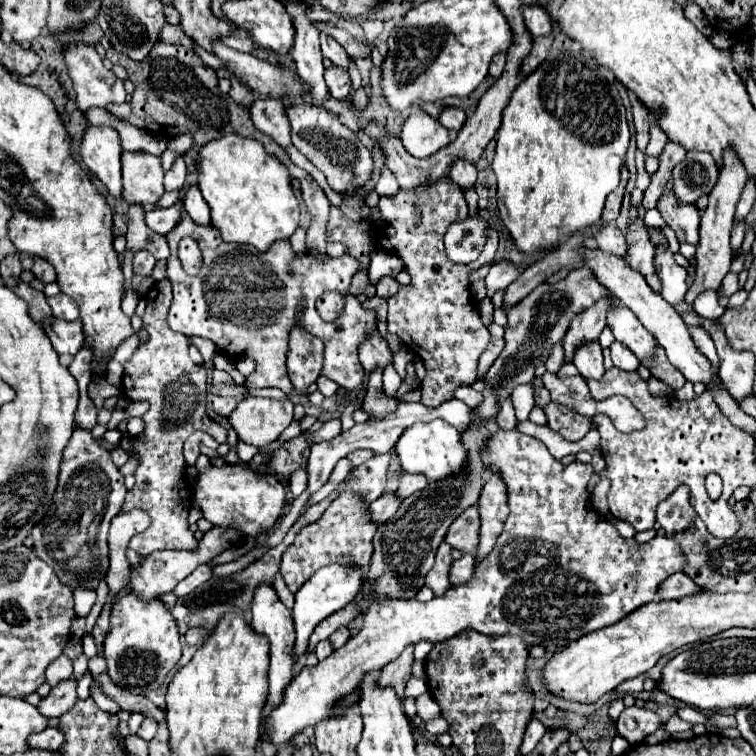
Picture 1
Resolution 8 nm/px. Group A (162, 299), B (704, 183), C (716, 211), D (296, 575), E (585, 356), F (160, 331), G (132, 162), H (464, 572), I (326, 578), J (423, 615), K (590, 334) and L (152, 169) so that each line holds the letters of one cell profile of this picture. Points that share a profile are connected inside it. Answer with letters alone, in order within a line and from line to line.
A F
B
C
D
E
G L
H
I
J
K

